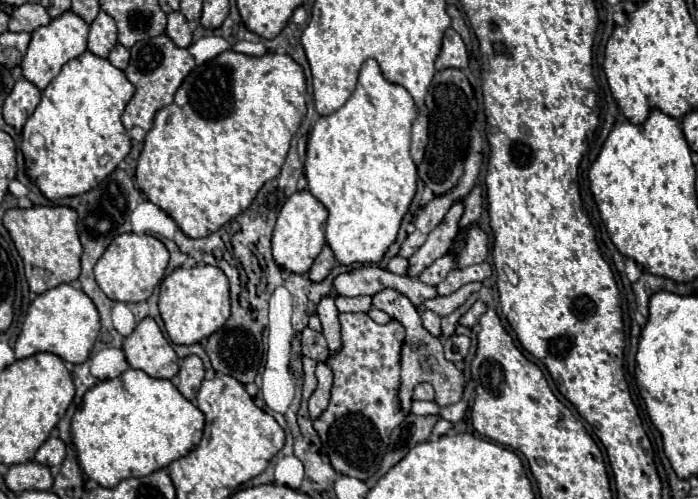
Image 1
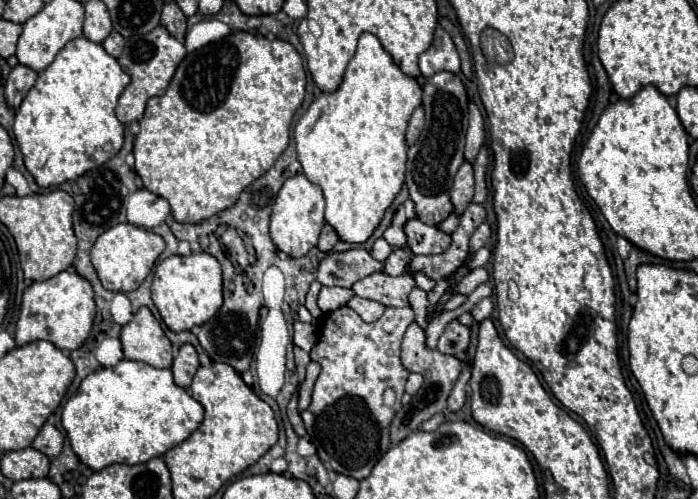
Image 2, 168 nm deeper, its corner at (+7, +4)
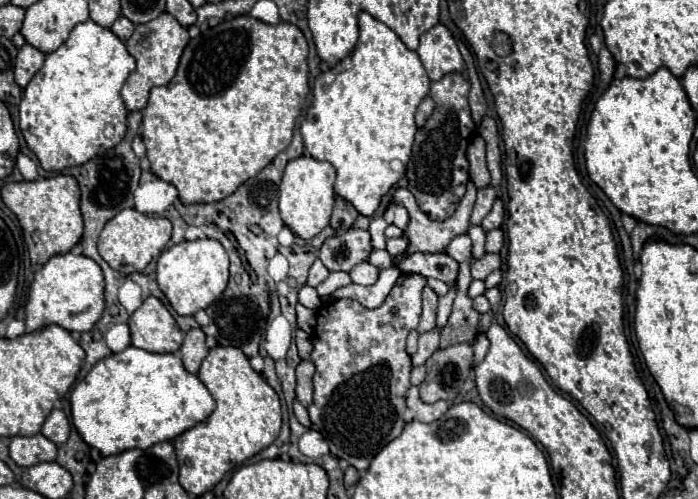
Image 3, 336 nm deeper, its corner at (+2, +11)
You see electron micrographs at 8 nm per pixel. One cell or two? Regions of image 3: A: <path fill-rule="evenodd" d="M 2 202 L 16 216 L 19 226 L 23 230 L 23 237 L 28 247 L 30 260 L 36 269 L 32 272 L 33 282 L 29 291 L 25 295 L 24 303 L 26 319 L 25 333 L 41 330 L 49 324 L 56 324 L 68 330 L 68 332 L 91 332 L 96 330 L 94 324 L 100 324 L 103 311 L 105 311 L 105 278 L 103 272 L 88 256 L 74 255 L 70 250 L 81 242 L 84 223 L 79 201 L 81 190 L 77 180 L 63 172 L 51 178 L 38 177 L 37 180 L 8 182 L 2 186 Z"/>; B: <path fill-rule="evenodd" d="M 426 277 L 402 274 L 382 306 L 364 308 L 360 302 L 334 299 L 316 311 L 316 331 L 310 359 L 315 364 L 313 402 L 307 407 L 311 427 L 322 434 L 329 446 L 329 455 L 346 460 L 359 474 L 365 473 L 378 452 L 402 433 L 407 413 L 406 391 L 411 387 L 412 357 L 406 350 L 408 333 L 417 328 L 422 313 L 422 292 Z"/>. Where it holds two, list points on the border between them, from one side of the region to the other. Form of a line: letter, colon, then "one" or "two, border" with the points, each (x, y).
A: two, border (70, 252), (52, 255), (43, 264), (35, 268)
B: one

